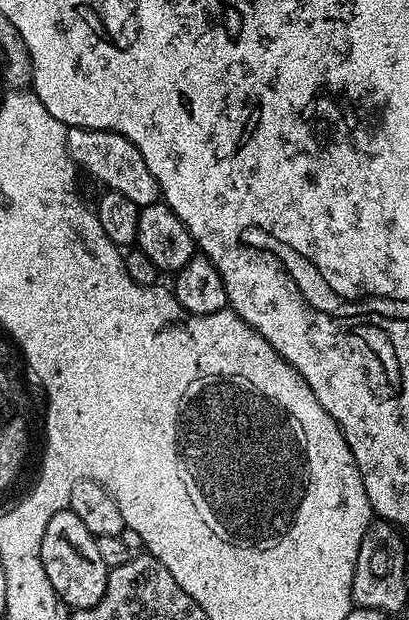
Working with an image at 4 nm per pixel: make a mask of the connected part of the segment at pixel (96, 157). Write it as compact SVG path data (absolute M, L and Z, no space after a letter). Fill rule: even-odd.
M68 128L68 151L74 164L105 184L112 192L126 195L138 205L154 205L160 200L158 181L151 175L142 153L129 139L107 129Z

